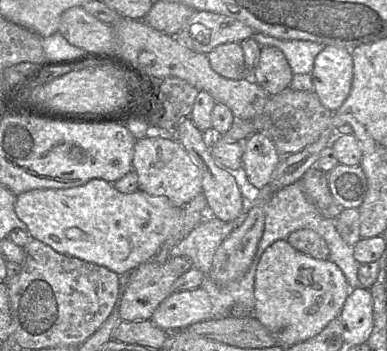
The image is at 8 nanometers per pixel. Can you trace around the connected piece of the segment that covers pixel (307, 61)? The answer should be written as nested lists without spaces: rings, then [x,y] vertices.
[[[261,33],[252,35],[261,47],[273,46],[285,55],[294,74],[311,74],[315,57],[325,45],[307,40],[282,40]]]

